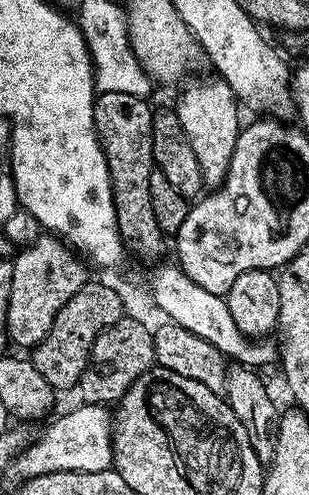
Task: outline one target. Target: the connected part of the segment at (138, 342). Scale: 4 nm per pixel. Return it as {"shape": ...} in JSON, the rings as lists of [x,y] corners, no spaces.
{"shape":[[[131,316],[119,318],[110,328],[102,331],[98,340],[94,340],[90,360],[80,377],[79,401],[89,406],[104,406],[109,404],[108,402],[119,403],[122,395],[134,384],[134,380],[138,380],[147,370],[152,369],[155,361],[152,330]]]}

